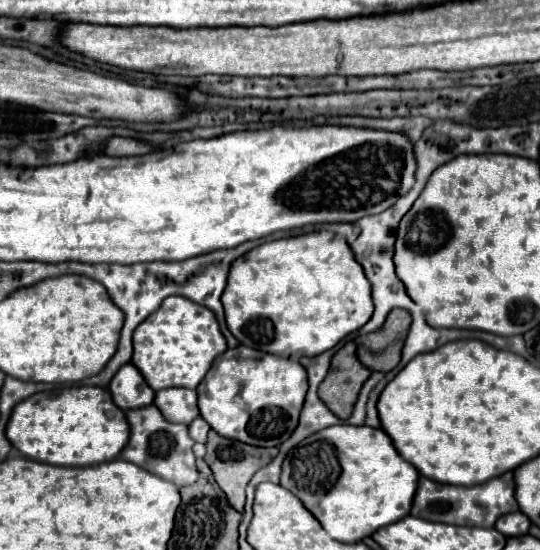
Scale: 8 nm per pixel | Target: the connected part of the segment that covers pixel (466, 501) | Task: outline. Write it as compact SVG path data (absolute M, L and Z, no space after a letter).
M506 472L502 476L496 476L484 484L470 486L470 488L438 484L438 482L432 482L422 476L410 514L416 518L422 518L422 520L430 520L430 522L492 528L502 514L516 512L516 510L518 510L518 504L514 498L514 476L512 476L512 472Z

